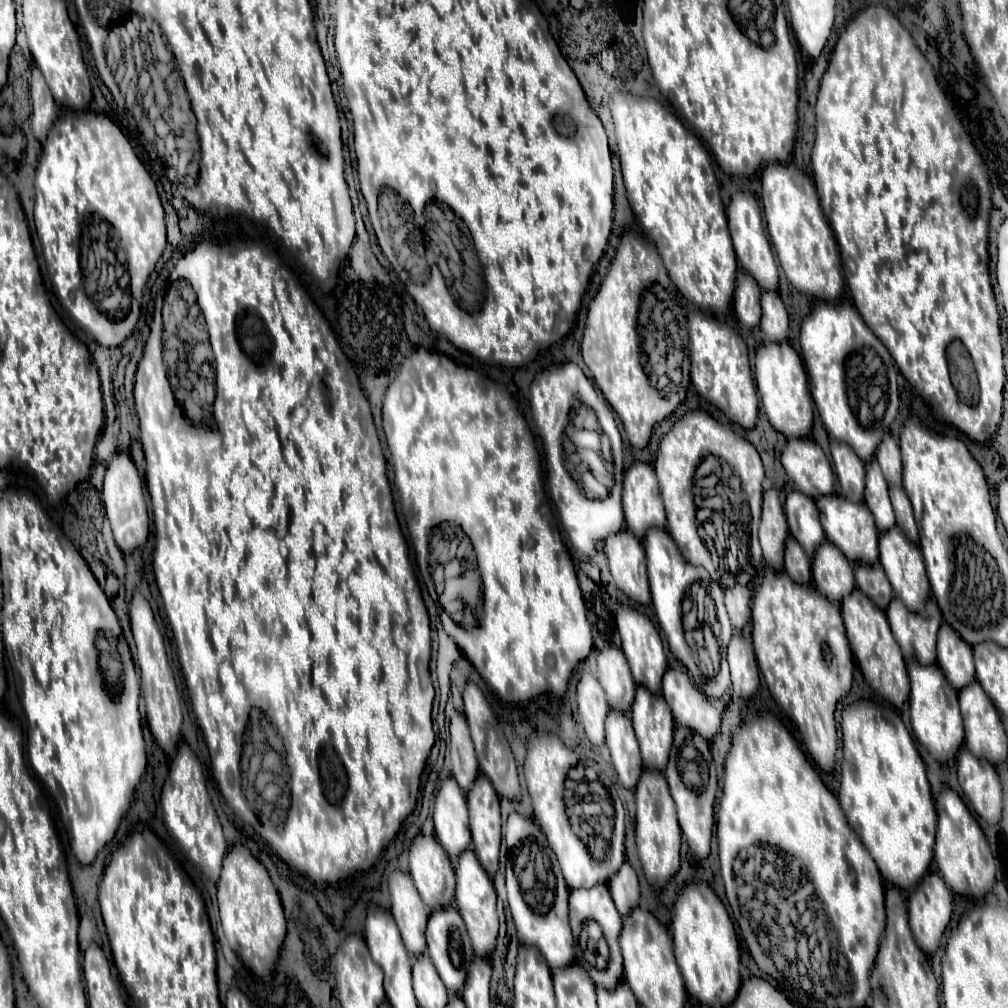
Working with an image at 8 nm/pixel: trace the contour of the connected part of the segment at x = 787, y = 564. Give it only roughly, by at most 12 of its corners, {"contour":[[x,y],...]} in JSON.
{"contour":[[792,536],[784,570],[798,584],[812,582],[810,558]]}

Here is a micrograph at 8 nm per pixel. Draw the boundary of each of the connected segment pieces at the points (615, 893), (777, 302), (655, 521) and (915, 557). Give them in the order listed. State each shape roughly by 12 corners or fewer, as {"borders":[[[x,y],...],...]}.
{"borders":[[[628,862],[608,882],[626,916],[640,900],[638,876]],[[778,290],[762,292],[760,330],[766,340],[788,338],[788,312]],[[634,462],[624,474],[626,526],[638,538],[666,526],[656,472]],[[898,526],[880,534],[880,564],[894,594],[920,612],[930,596],[916,542]]]}

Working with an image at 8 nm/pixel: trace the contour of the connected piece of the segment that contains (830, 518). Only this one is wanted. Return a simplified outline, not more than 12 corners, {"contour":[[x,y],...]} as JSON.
{"contour":[[816,498],[826,538],[850,562],[878,562],[864,502]]}

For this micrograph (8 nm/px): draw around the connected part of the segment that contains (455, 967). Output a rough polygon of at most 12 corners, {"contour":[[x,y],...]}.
{"contour":[[454,906],[428,920],[430,958],[460,994],[474,950]]}

